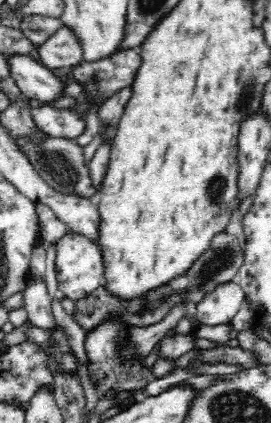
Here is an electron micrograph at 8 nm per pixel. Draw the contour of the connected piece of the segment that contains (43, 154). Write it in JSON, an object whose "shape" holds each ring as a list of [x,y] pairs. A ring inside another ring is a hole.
{"shape":[[[50,137],[40,146],[35,146],[20,140],[17,140],[17,142],[27,152],[34,168],[53,191],[63,196],[75,195],[87,200],[91,199],[99,191],[99,185],[94,184],[90,174],[89,164],[85,161],[83,147],[76,144],[74,140]]]}

